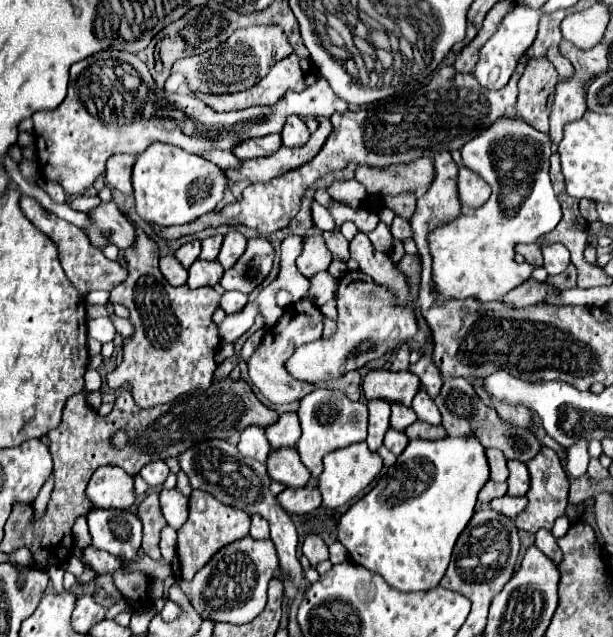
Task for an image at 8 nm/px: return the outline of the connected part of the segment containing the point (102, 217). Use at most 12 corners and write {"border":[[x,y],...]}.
{"border":[[114,202],[88,212],[82,230],[94,248],[132,244],[134,228]]}

